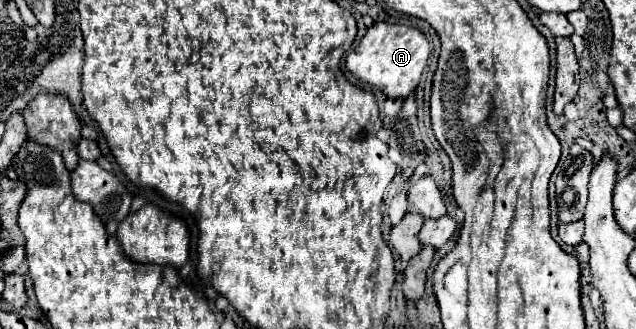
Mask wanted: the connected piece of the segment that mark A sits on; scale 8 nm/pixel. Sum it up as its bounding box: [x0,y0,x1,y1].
[346,23,430,99]

